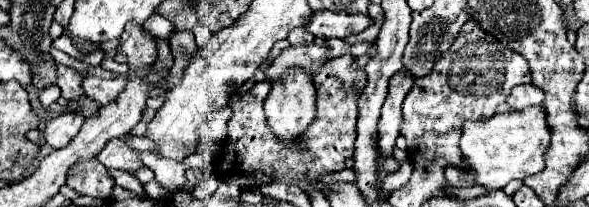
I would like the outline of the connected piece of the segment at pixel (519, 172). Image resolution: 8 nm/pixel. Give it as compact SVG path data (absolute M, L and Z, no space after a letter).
M541 106L497 112L489 120L463 124L461 150L465 158L467 172L475 174L475 186L485 186L487 190L503 190L509 180L523 180L525 176L541 172L545 160L545 148L549 146L549 128L545 124L545 114Z

